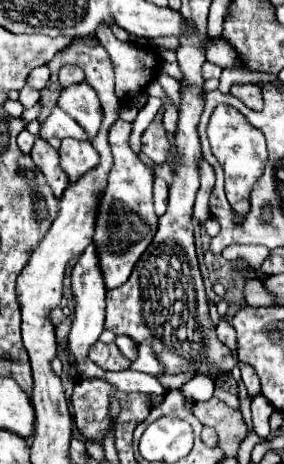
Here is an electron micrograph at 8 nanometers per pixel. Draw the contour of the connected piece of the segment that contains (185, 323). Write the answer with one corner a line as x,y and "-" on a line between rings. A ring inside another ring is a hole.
181,37
179,43
181,47
177,49
177,59
189,81
183,81
187,91
181,95
179,107
179,127
175,135
179,159
175,181
169,189
169,207
167,213
159,217
157,235
149,249
139,257
131,277
121,287
107,291
105,329
113,331
115,335
125,335
135,343
149,341
165,373
177,375
189,371
217,381
219,377
229,375
235,361
231,357
231,349
219,341
209,317
207,295
193,237
193,203
200,187
197,161
201,159
201,145
197,137
197,123
203,113
201,65
205,63
205,55
201,49
201,39

